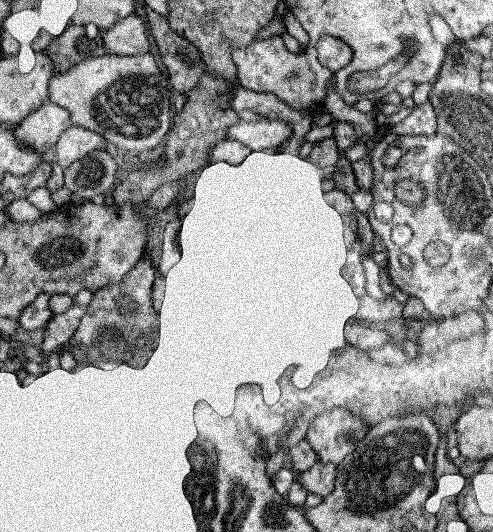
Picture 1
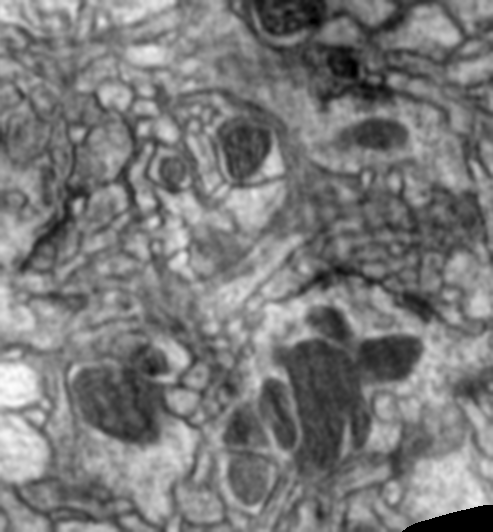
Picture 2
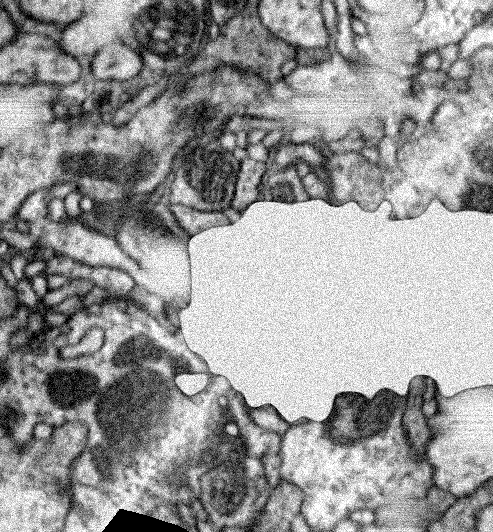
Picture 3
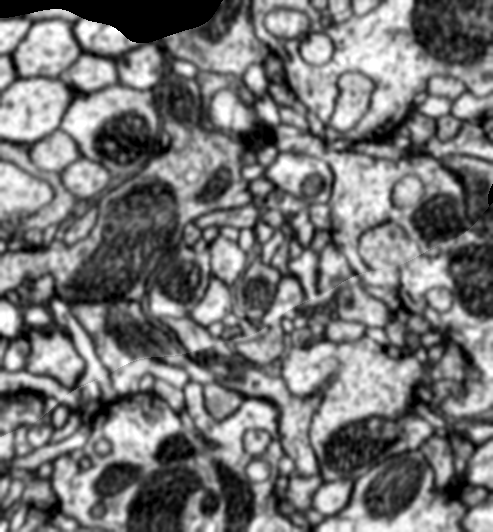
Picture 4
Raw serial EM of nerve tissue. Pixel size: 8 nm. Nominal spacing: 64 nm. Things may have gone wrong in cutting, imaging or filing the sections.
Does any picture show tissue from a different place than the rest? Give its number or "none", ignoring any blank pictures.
none

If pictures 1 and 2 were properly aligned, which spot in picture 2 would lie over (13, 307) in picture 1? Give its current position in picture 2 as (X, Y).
(438, 181)

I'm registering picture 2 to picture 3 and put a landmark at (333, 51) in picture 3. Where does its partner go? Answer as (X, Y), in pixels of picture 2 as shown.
(116, 27)

